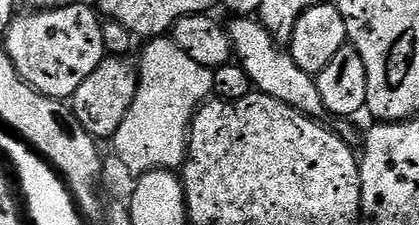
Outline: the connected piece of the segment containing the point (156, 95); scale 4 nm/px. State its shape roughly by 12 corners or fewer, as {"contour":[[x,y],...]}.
{"contour":[[171,37],[143,43],[110,140],[139,176],[179,169],[212,71]]}

